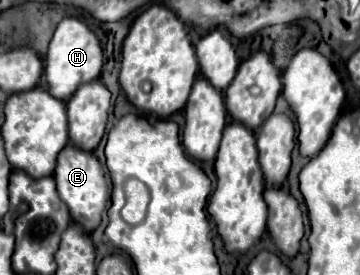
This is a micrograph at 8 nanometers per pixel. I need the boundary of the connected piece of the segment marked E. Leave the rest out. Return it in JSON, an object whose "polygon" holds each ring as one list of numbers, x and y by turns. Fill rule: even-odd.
{"polygon":[[64,146,62,152,58,154,54,180,56,180,56,190,62,198,62,202,70,208,72,220,78,222,86,232,92,232,100,224,100,216,112,194,112,182,110,182,108,174,104,172,102,164,98,162,96,154,78,152,78,148]]}

